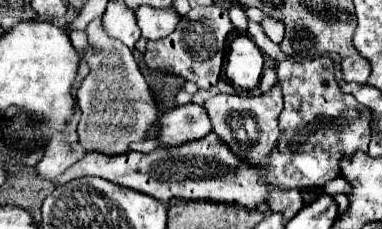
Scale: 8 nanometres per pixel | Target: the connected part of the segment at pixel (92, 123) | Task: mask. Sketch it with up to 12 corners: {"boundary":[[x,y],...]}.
{"boundary":[[86,27],[84,151],[124,155],[160,109],[132,51]]}

